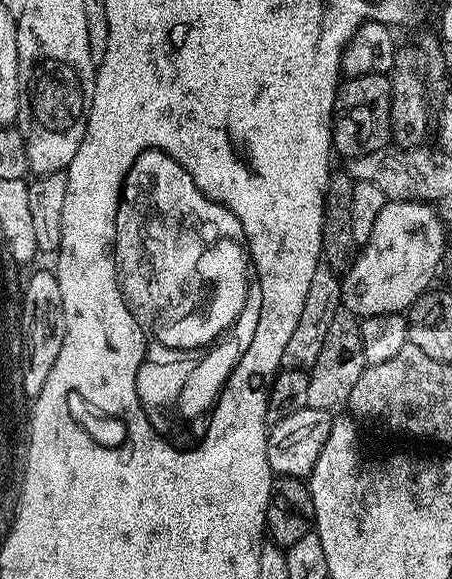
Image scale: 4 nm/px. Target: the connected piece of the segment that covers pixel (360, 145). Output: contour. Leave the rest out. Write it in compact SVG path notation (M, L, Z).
M367 74L346 79L338 87L333 107L333 148L344 158L371 154L390 147L391 86L388 75Z

